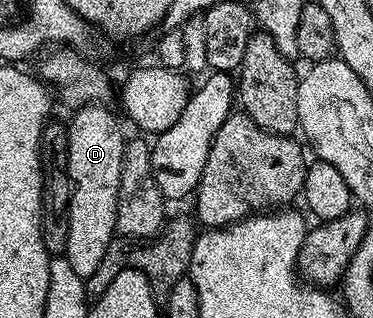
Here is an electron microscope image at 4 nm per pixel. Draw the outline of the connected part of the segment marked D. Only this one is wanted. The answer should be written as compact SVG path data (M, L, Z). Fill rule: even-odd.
M93 105L79 108L72 120L67 120L68 128L68 177L72 180L72 198L68 201L66 218L68 220L68 240L64 255L74 268L74 273L82 280L92 276L94 269L102 265L102 257L106 257L108 246L117 234L116 210L118 209L118 185L122 177L122 157L126 135L120 132L120 123L108 112L104 105Z

